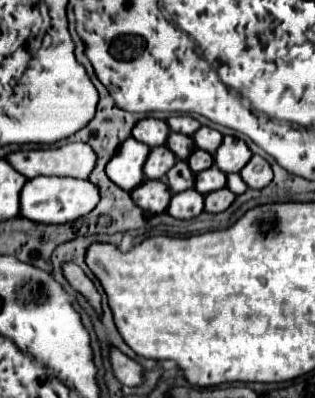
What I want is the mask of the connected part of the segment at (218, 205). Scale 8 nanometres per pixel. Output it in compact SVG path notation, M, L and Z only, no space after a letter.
M220 188L216 192L206 194L204 208L206 208L206 212L224 212L234 202L234 198L236 198L234 192L230 192L228 188Z

